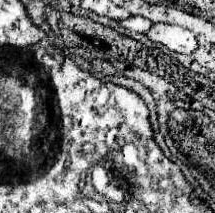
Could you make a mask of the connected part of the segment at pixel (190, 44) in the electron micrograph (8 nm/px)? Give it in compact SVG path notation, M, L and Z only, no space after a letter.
M155 23L149 31L147 37L155 43L165 45L173 53L183 53L183 55L193 55L197 45L195 35L189 29L177 27L177 25L165 25L165 23Z

